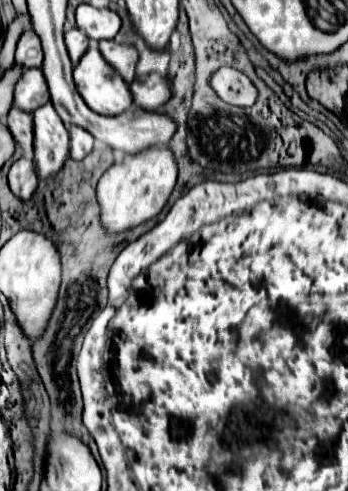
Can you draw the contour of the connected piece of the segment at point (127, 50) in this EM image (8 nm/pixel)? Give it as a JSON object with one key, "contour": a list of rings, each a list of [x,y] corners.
{"contour":[[[101,41],[99,49],[101,49],[101,55],[107,59],[107,63],[111,63],[123,75],[127,83],[135,79],[135,65],[139,61],[139,53],[135,45],[117,43],[117,41]]]}

